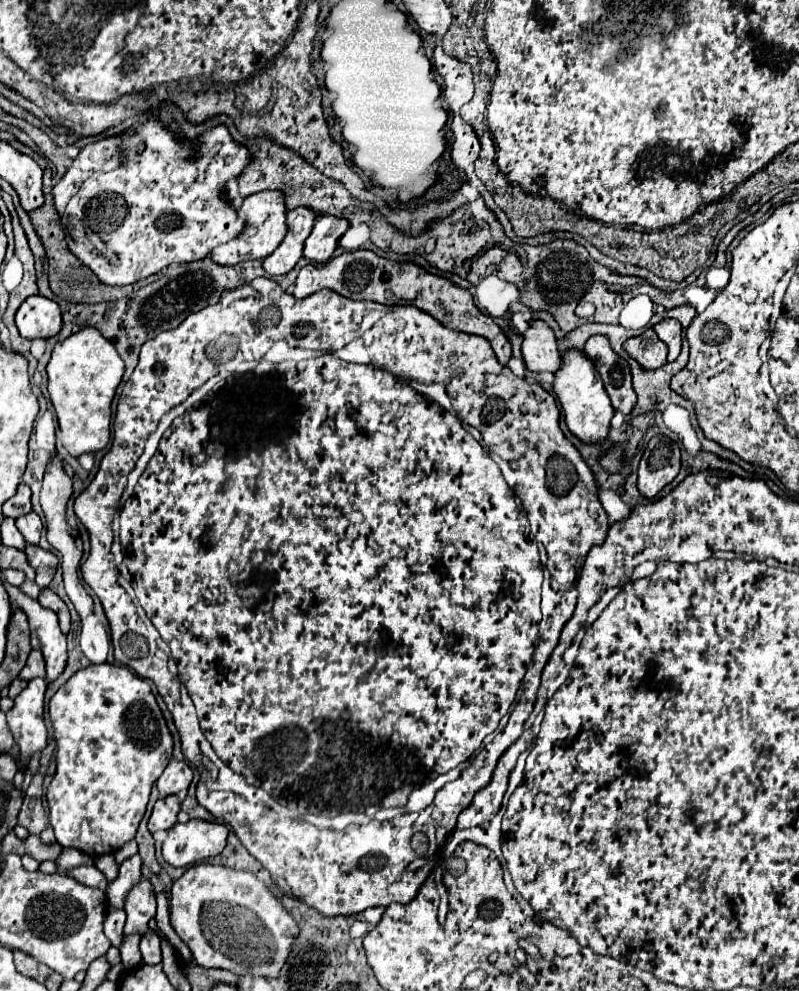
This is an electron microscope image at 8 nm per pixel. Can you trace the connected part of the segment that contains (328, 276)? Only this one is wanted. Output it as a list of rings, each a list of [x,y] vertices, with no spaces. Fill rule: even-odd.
[[[357,249],[357,251],[345,251],[339,257],[329,259],[327,263],[309,263],[299,271],[299,277],[295,281],[293,295],[303,299],[307,295],[313,295],[321,289],[331,289],[343,297],[357,299],[357,301],[377,301],[383,305],[397,305],[397,303],[409,303],[413,307],[423,309],[425,313],[433,315],[441,325],[451,327],[455,331],[465,331],[465,333],[475,333],[485,337],[499,363],[507,365],[511,359],[511,343],[505,335],[505,331],[493,321],[493,317],[483,315],[475,303],[473,297],[467,289],[455,285],[443,275],[433,275],[427,273],[423,267],[419,267],[413,261],[391,261],[383,259],[377,253],[369,249]]]

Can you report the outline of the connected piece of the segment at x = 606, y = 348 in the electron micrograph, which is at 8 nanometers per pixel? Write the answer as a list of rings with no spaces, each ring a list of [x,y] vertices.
[[[593,335],[585,343],[585,353],[595,361],[595,367],[601,373],[611,405],[617,411],[629,415],[637,401],[635,391],[631,387],[629,363],[625,363],[625,359],[611,349],[611,343],[605,335]]]

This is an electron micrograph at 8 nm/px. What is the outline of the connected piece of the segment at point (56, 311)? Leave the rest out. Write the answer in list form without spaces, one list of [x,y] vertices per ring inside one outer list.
[[[35,295],[21,303],[15,323],[23,337],[47,339],[57,335],[61,329],[61,309],[53,299]]]

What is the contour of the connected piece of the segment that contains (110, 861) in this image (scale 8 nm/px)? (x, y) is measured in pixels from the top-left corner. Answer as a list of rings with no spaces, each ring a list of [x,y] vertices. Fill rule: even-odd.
[[[99,855],[99,857],[95,857],[95,867],[99,867],[109,881],[113,881],[117,877],[117,873],[119,873],[119,867],[117,867],[113,855]]]

